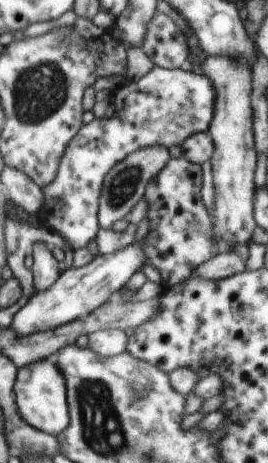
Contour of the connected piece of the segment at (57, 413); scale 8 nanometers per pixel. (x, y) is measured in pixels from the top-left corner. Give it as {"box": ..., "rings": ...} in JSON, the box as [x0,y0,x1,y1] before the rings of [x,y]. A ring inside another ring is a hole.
{"box":[16,359,72,436],"rings":[[[46,359],[24,366],[18,376],[16,396],[21,415],[38,430],[59,436],[71,427],[72,411],[67,377],[57,362]]]}

